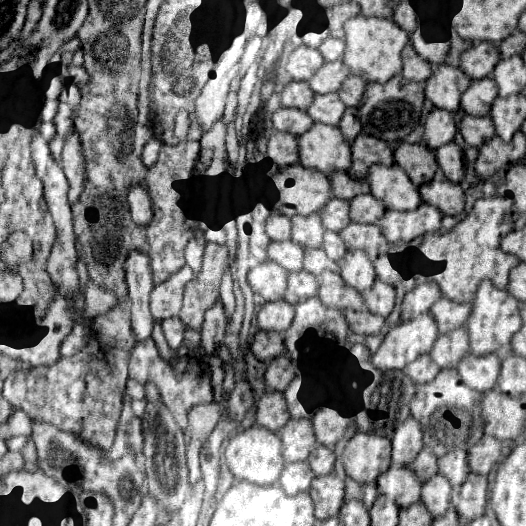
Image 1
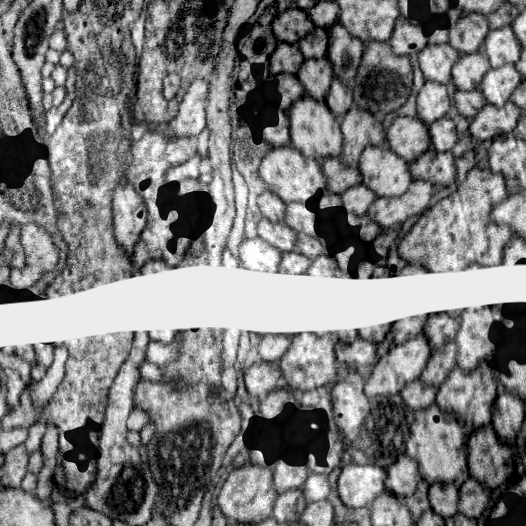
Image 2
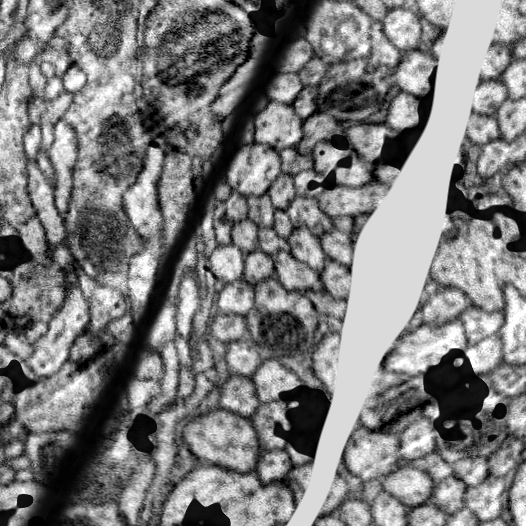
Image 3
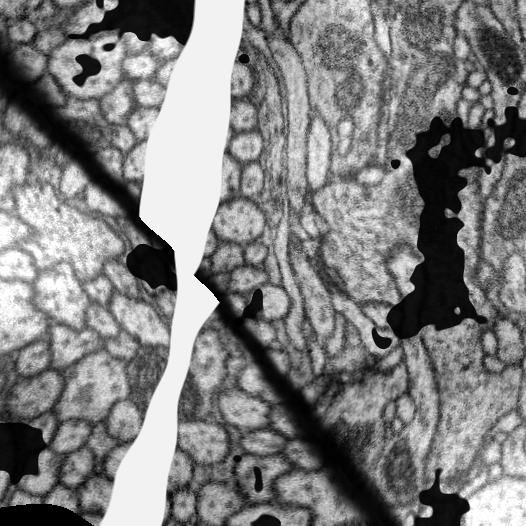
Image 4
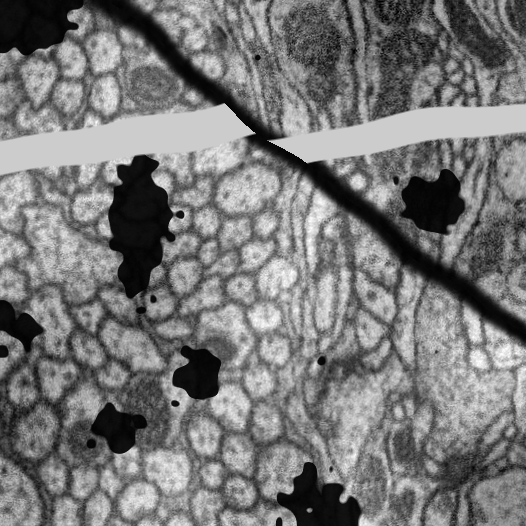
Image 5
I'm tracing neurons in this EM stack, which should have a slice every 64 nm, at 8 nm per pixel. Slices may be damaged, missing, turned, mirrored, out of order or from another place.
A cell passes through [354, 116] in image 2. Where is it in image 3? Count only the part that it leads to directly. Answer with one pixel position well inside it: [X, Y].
[318, 127]

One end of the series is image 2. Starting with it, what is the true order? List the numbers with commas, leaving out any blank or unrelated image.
2, 4, 5, 1, 3

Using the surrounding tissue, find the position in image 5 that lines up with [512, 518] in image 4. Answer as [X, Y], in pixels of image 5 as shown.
[521, 507]

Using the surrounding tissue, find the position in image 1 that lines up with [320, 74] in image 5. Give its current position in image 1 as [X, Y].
[181, 74]

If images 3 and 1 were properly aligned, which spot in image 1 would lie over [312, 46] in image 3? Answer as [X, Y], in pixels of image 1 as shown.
[352, 67]

